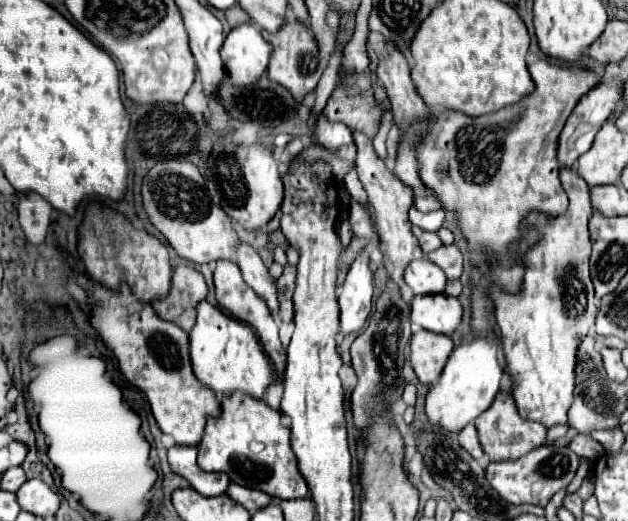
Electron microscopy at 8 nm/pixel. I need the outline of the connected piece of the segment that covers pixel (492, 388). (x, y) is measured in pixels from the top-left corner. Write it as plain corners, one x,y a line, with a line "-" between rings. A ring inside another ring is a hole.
495,335
487,339
473,339
467,345
455,347
439,381
429,389
425,401
425,415
431,425
445,431
459,433
465,425
475,421
487,407
491,407
503,379
503,367
499,361
499,341

